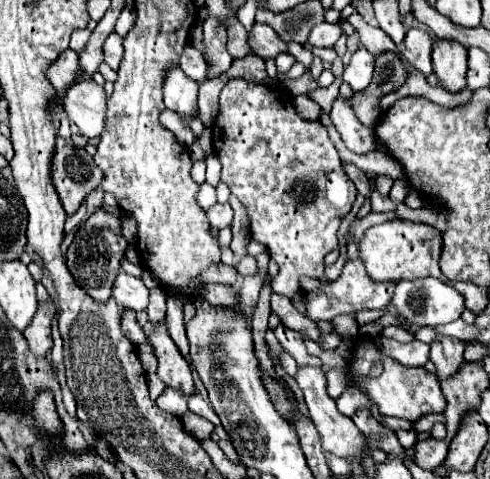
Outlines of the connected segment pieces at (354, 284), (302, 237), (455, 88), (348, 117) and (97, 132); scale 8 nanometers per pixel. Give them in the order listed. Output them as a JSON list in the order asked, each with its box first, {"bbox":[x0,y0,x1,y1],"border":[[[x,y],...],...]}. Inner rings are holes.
[{"bbox":[307,260,395,320],"border":[[[347,260],[341,276],[325,286],[321,286],[319,290],[307,292],[307,316],[313,320],[333,320],[333,316],[337,314],[347,314],[347,312],[359,312],[359,310],[383,310],[391,304],[393,298],[393,290],[395,284],[391,282],[373,282],[367,272],[363,262],[357,260]],[[365,304],[385,304],[385,306],[365,306]]]},{"bbox":[213,78,357,298],"border":[[[235,78],[235,80],[229,80],[225,84],[225,88],[221,90],[221,96],[219,96],[219,114],[217,114],[215,122],[213,122],[213,148],[215,148],[215,154],[217,154],[219,162],[221,162],[221,166],[223,166],[221,168],[221,182],[225,182],[229,186],[231,194],[237,196],[241,200],[241,204],[247,208],[247,216],[249,216],[253,240],[257,240],[259,244],[263,244],[267,248],[269,256],[279,264],[279,274],[271,280],[271,288],[277,294],[283,294],[287,298],[293,298],[301,290],[301,276],[323,278],[323,258],[331,250],[337,248],[337,230],[339,230],[339,224],[349,214],[349,210],[351,210],[351,206],[353,206],[353,202],[357,198],[357,188],[349,180],[349,176],[343,172],[341,160],[339,160],[339,152],[333,146],[333,142],[329,140],[325,126],[319,120],[303,120],[303,118],[299,118],[299,114],[293,108],[291,98],[287,94],[279,94],[277,96],[277,88],[269,88],[265,84],[255,84],[255,82],[247,82],[243,78]]]},{"bbox":[433,40,467,92],"border":[[[439,40],[433,46],[433,72],[447,92],[459,92],[467,86],[467,48],[459,42]]]},{"bbox":[331,96,375,154],"border":[[[337,96],[331,106],[331,120],[335,128],[339,130],[345,146],[351,152],[367,154],[369,150],[375,150],[375,134],[371,128],[363,126],[353,112],[353,106],[347,102],[347,98]]]},{"bbox":[63,80,107,138],"border":[[[93,80],[79,82],[65,92],[63,98],[65,112],[71,122],[77,124],[79,132],[87,138],[99,138],[105,130],[105,110],[107,96],[103,86]]]}]

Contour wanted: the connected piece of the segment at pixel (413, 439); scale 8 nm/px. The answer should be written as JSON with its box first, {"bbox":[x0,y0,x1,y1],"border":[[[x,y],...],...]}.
{"bbox":[395,430,419,448],"border":[[[397,430],[395,434],[397,434],[397,438],[399,438],[399,442],[401,442],[401,446],[403,446],[403,448],[415,446],[415,444],[417,444],[417,440],[419,440],[415,430]]]}

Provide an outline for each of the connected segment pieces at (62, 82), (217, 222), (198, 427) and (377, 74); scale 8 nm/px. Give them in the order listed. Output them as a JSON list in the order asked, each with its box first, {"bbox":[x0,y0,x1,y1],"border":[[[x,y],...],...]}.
[{"bbox":[47,50,79,92],"border":[[[65,50],[55,62],[53,66],[47,68],[47,82],[51,82],[51,86],[57,92],[63,92],[79,74],[79,62],[77,62],[77,52],[73,50]]]},{"bbox":[207,204,233,230],"border":[[[215,204],[207,210],[207,220],[209,220],[211,228],[217,228],[217,230],[227,228],[233,220],[233,210],[229,204]]]},{"bbox":[181,412,215,440],"border":[[[185,412],[185,414],[181,416],[181,420],[183,420],[185,430],[187,430],[193,438],[197,438],[197,440],[207,438],[207,436],[213,432],[213,428],[215,428],[211,422],[207,422],[205,418],[199,418],[197,414],[191,414],[191,412]]]},{"bbox":[365,52,407,102],"border":[[[383,52],[375,56],[373,82],[365,90],[367,100],[377,102],[383,94],[399,90],[407,82],[407,68],[395,52]]]}]

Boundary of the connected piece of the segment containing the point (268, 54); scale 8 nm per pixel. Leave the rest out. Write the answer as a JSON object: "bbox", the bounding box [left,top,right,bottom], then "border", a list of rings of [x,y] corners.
{"bbox":[247,22,285,60],"border":[[[255,22],[251,32],[247,34],[247,42],[249,48],[263,60],[275,58],[279,52],[285,52],[285,42],[275,34],[275,30],[267,24],[259,24]]]}

